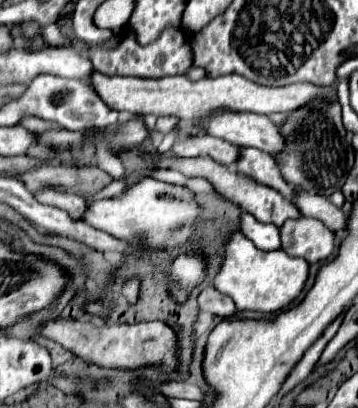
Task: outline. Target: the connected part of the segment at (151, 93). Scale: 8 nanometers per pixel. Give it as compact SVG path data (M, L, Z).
M95 72L91 76L93 88L99 92L103 102L107 102L111 108L119 112L131 112L131 114L153 114L153 116L177 116L181 120L201 120L209 112L217 108L231 108L235 112L255 112L255 114L273 114L273 112L291 112L297 106L303 106L311 102L313 98L335 98L335 90L331 88L319 88L315 84L299 82L279 88L269 88L255 84L243 76L227 74L219 78L205 76L203 80L189 80L183 76L165 76L165 78L131 78L131 76L105 76L101 72Z

